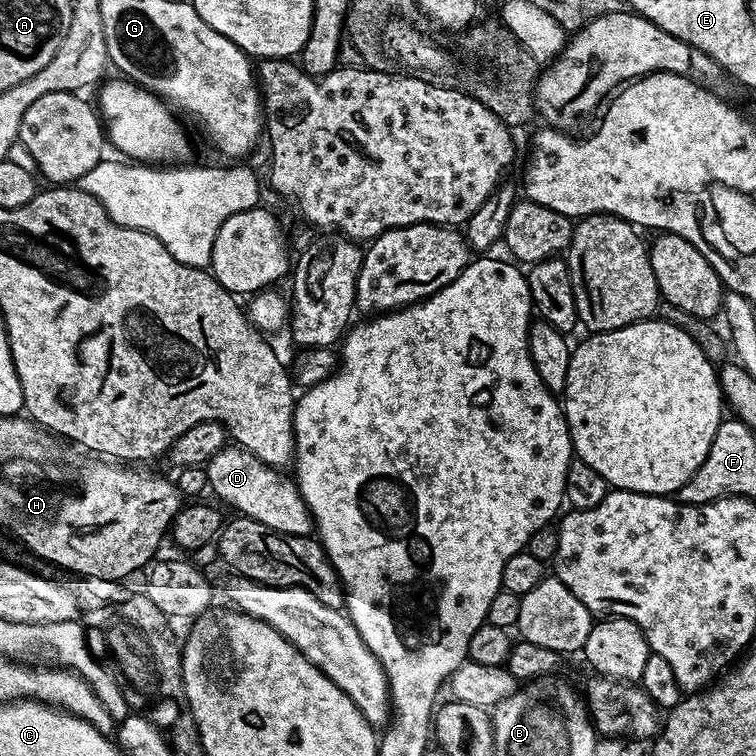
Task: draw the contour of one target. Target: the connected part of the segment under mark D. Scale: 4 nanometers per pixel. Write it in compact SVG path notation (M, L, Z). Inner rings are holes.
M239 446L224 447L208 461L206 469L207 487L221 500L221 505L229 504L230 507L237 508L235 511L239 515L262 522L262 526L270 526L270 530L295 536L307 536L313 531L312 516L300 489L296 487L295 479L281 469L272 468Z

